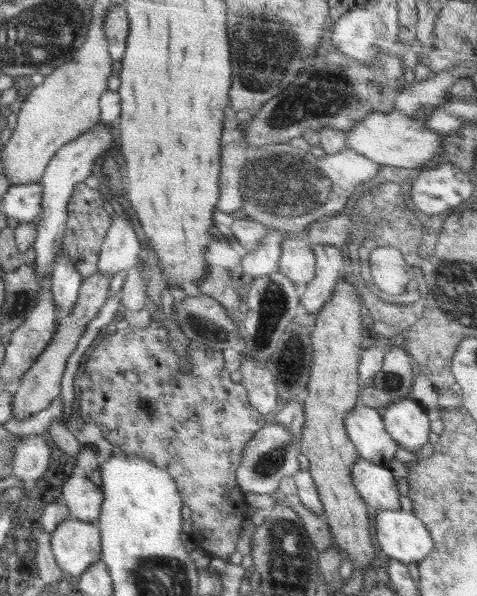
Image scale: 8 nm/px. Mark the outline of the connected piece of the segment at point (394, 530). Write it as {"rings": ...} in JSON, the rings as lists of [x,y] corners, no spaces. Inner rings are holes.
{"rings":[[[402,509],[378,511],[374,522],[377,528],[375,544],[379,552],[390,559],[404,563],[418,562],[434,548],[426,525],[412,512]]]}

